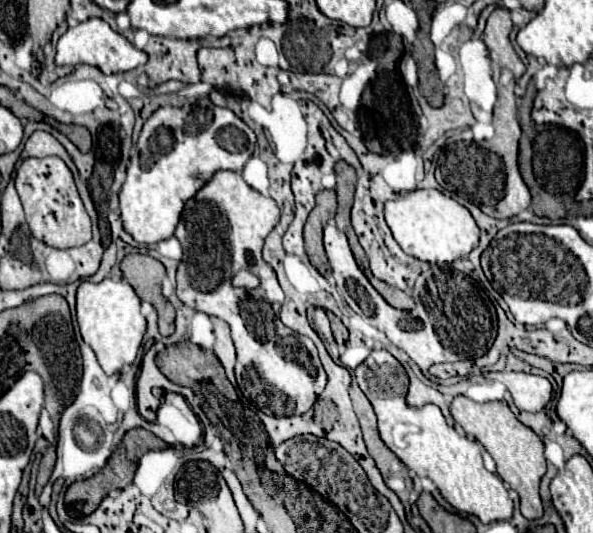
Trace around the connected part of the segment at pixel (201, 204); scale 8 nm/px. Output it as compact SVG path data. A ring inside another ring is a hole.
M220 170L220 172L216 172L216 174L212 176L212 180L206 182L206 184L196 192L196 196L190 198L190 200L186 202L184 212L182 212L182 218L180 218L180 224L178 224L178 228L176 228L176 238L180 240L182 250L184 250L184 258L182 258L182 262L180 262L180 266L178 266L178 274L176 274L176 280L178 280L178 298L180 298L186 306L190 306L192 310L204 312L204 314L208 314L208 316L218 316L220 320L228 322L228 326L230 326L230 336L232 336L232 342L234 342L234 348L236 348L236 380L238 380L238 388L242 390L244 398L248 398L250 402L254 402L254 404L256 404L258 408L262 408L262 410L270 410L274 416L292 416L292 414L300 416L300 414L308 412L308 410L314 406L314 402L318 400L318 396L322 394L322 390L324 390L324 386L326 386L326 372L324 372L324 368L322 368L322 364L320 364L320 358L318 358L318 356L308 356L306 348L302 348L302 344L300 344L298 340L296 340L296 350L294 350L294 334L292 334L292 332L286 334L288 340L278 340L278 308L280 308L278 302L282 302L284 292L282 292L282 288L280 288L280 284L278 284L278 280L276 280L276 272L272 270L272 266L268 266L268 262L262 260L264 238L272 232L272 228L274 228L278 222L280 222L280 208L278 208L278 204L276 204L270 196L262 196L258 190L254 190L252 186L248 186L248 184L244 182L244 178L242 178L240 174L236 174L236 172L230 172L230 170ZM242 268L252 270L252 274L258 276L260 286L258 286L256 290L244 290L244 288L234 288L234 286L232 286L232 272L238 272L238 270L242 270ZM266 386L270 386L270 390L274 390L274 394L278 394L280 400L276 400L276 398L274 398L274 400L260 400L260 392L262 392L262 388L264 388L264 392L266 392Z

